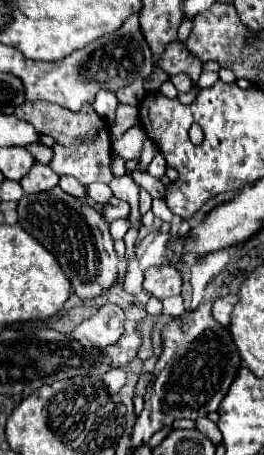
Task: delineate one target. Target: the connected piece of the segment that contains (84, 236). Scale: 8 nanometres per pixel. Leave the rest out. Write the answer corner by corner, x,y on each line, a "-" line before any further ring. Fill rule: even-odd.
60,186
48,192
24,194
18,202
18,224
56,256
80,298
100,296
118,278
120,260
114,252
108,224
96,208
88,206
86,198
74,198
62,192

